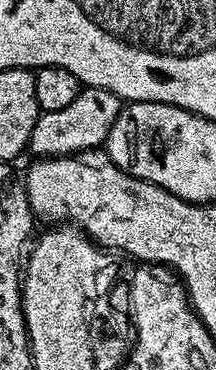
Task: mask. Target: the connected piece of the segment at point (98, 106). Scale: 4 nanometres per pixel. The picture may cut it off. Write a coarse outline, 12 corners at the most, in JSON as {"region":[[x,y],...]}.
{"region":[[83,87],[39,115],[34,158],[102,148],[123,107],[112,90]]}

